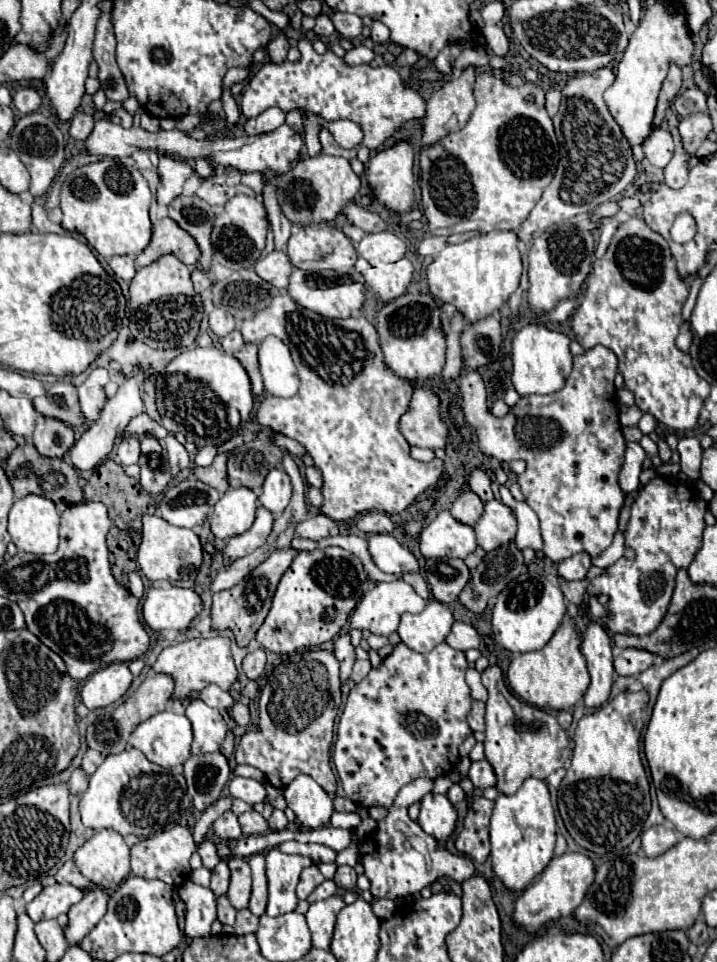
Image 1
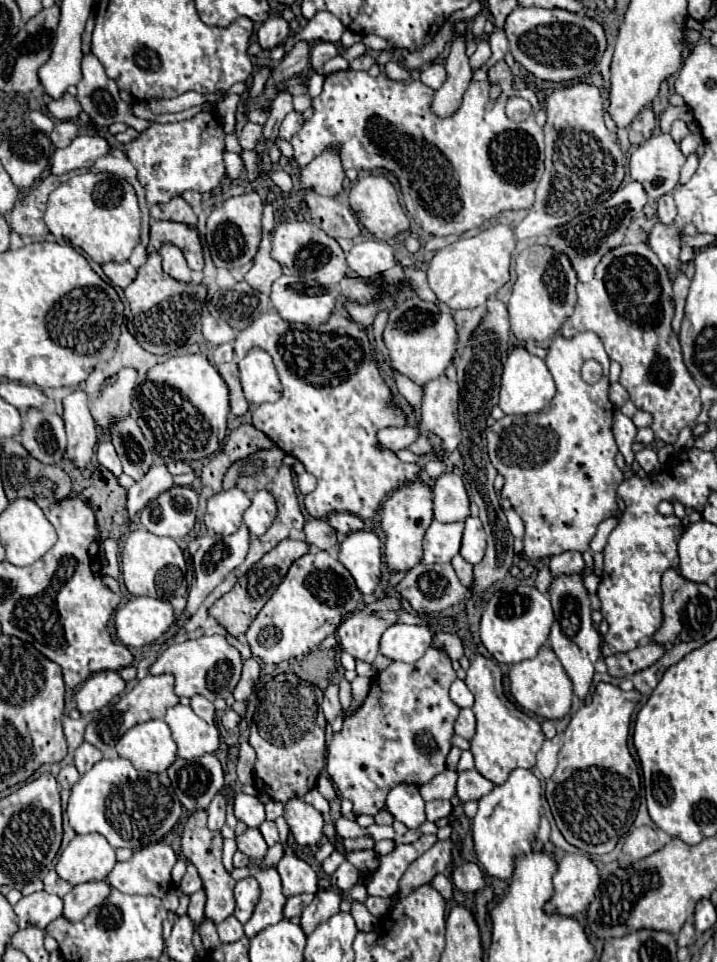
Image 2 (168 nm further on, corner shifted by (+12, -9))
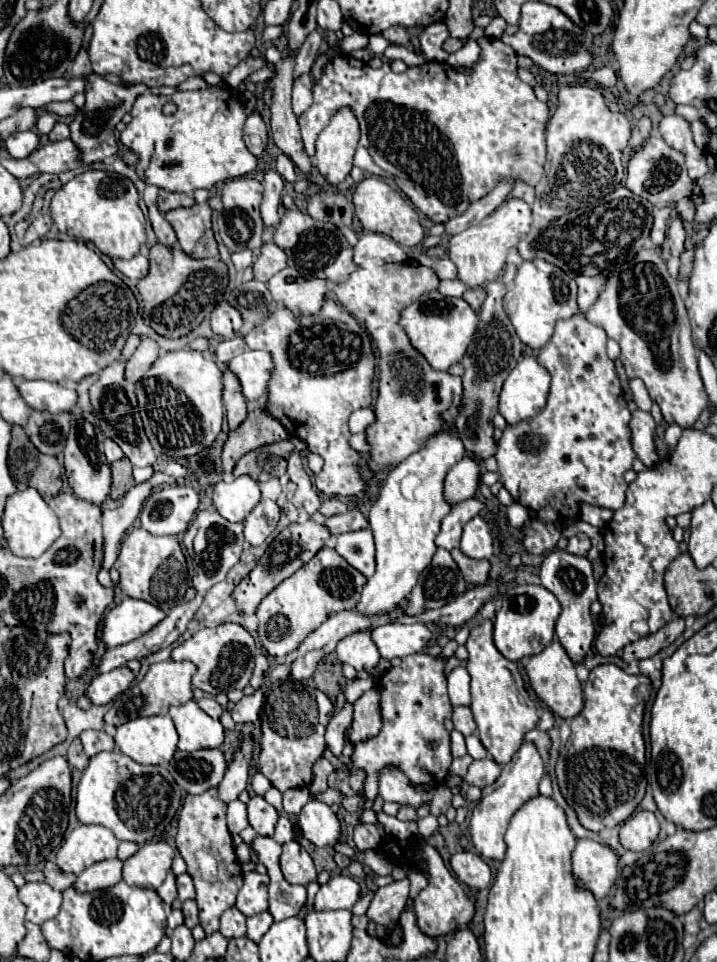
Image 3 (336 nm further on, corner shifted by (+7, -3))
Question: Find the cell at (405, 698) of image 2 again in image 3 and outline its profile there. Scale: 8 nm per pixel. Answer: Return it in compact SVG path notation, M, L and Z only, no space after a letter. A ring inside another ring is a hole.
M412 654L402 658L400 666L390 668L380 680L380 710L382 730L378 736L356 742L350 764L350 774L364 772L364 796L374 800L379 793L379 772L384 764L400 768L410 782L440 786L448 776L452 754L448 750L448 732L444 720L452 714L452 704L446 692L446 658Z

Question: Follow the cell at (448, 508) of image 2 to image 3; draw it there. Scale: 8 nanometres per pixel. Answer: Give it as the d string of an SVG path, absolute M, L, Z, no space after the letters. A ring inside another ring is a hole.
M462 458L444 480L444 500L456 506L464 500L474 498L480 480L480 466L472 458Z

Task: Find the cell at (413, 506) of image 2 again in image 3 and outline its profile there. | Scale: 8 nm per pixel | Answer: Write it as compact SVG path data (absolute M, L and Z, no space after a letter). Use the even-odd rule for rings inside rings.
M438 434L428 440L428 446L400 462L386 478L378 500L370 508L370 530L376 544L376 572L368 578L358 610L378 614L398 606L416 584L418 574L432 562L436 552L434 538L440 532L440 520L450 512L444 502L442 484L446 472L464 456L464 446L458 436Z

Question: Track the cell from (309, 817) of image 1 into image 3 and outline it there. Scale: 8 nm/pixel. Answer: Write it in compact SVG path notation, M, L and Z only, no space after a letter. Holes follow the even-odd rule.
M310 800L304 804L298 826L306 840L316 846L332 846L340 838L340 822L332 808L320 800Z

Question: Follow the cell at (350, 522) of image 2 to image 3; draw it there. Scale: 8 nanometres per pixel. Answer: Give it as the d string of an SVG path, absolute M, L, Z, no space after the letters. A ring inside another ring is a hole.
M328 498L328 500L324 500L322 506L320 506L320 514L324 514L326 518L328 518L328 516L334 516L334 514L342 514L342 512L346 512L346 510L348 510L348 506L346 506L342 500L338 500L338 498Z

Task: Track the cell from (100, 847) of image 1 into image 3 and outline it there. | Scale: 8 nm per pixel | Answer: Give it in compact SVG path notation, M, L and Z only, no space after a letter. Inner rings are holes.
M80 824L60 846L56 854L56 864L64 872L72 872L78 876L84 868L96 862L116 858L116 848L118 840L108 828Z

